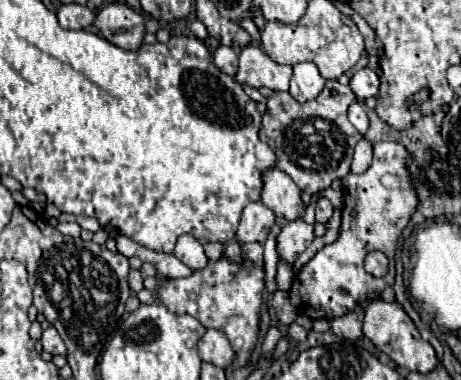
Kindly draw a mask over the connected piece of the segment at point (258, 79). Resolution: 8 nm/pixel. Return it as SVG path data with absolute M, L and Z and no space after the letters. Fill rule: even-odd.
M249 44L239 54L239 72L237 82L249 84L253 88L269 88L269 90L289 90L291 66L281 66L273 62L263 48Z

